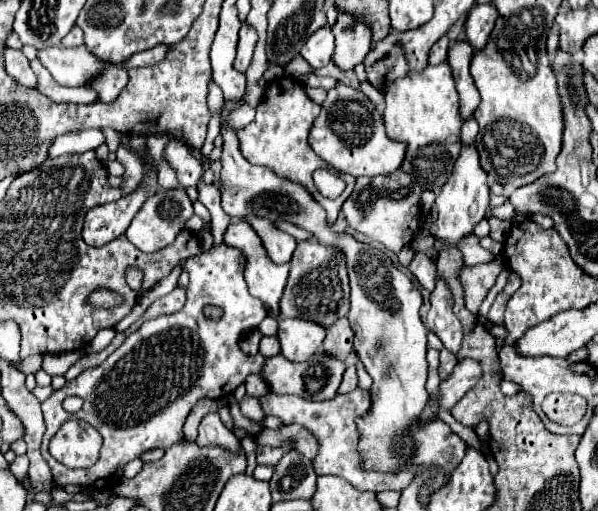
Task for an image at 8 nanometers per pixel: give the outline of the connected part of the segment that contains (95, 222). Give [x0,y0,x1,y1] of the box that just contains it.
[82,172,158,246]

